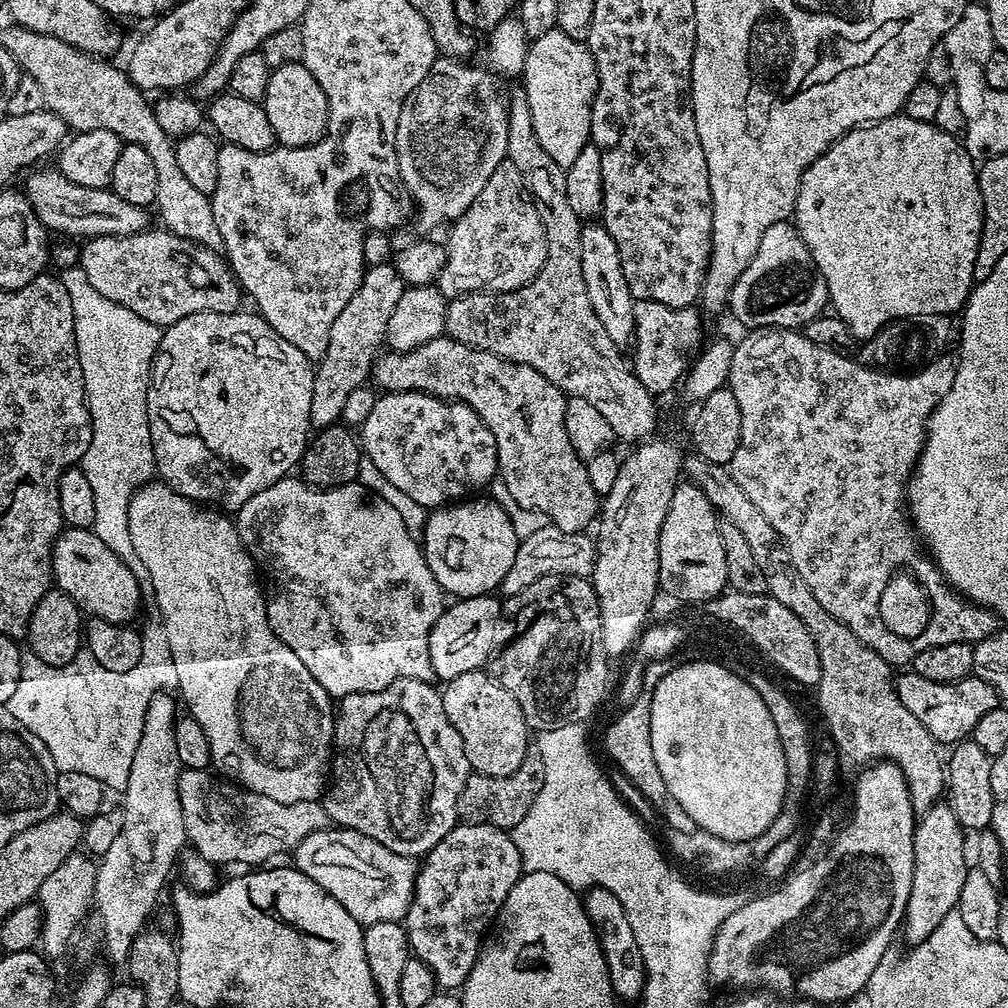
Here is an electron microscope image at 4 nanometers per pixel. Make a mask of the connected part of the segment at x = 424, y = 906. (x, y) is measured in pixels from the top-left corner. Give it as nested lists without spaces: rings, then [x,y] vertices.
[[[457,823],[450,834],[446,834],[446,838],[442,838],[442,842],[438,842],[438,846],[434,846],[423,857],[416,874],[416,889],[402,923],[408,931],[411,955],[430,969],[441,989],[463,989],[464,983],[470,978],[470,970],[474,970],[476,959],[480,957],[481,947],[486,940],[484,931],[491,926],[492,919],[495,921],[499,917],[506,894],[514,890],[521,875],[518,846],[514,846],[511,835],[505,829],[494,826]]]

